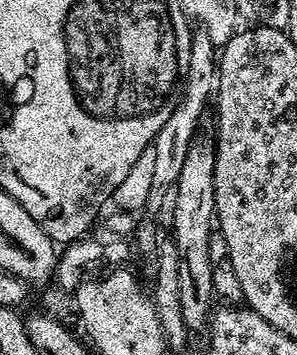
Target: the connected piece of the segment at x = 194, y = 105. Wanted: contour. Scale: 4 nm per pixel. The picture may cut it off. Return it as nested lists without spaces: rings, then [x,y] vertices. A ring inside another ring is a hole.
[[[205,31],[198,32],[198,34],[197,32],[192,33],[189,43],[191,44],[191,52],[188,64],[183,70],[178,98],[170,109],[166,124],[163,124],[163,128],[156,134],[156,140],[152,144],[155,148],[156,162],[154,162],[154,177],[152,177],[152,185],[145,207],[146,213],[155,214],[164,204],[166,207],[170,192],[176,185],[179,173],[183,170],[187,148],[196,135],[198,129],[196,126],[205,108],[207,98],[209,96],[210,99],[217,91],[217,47]]]

